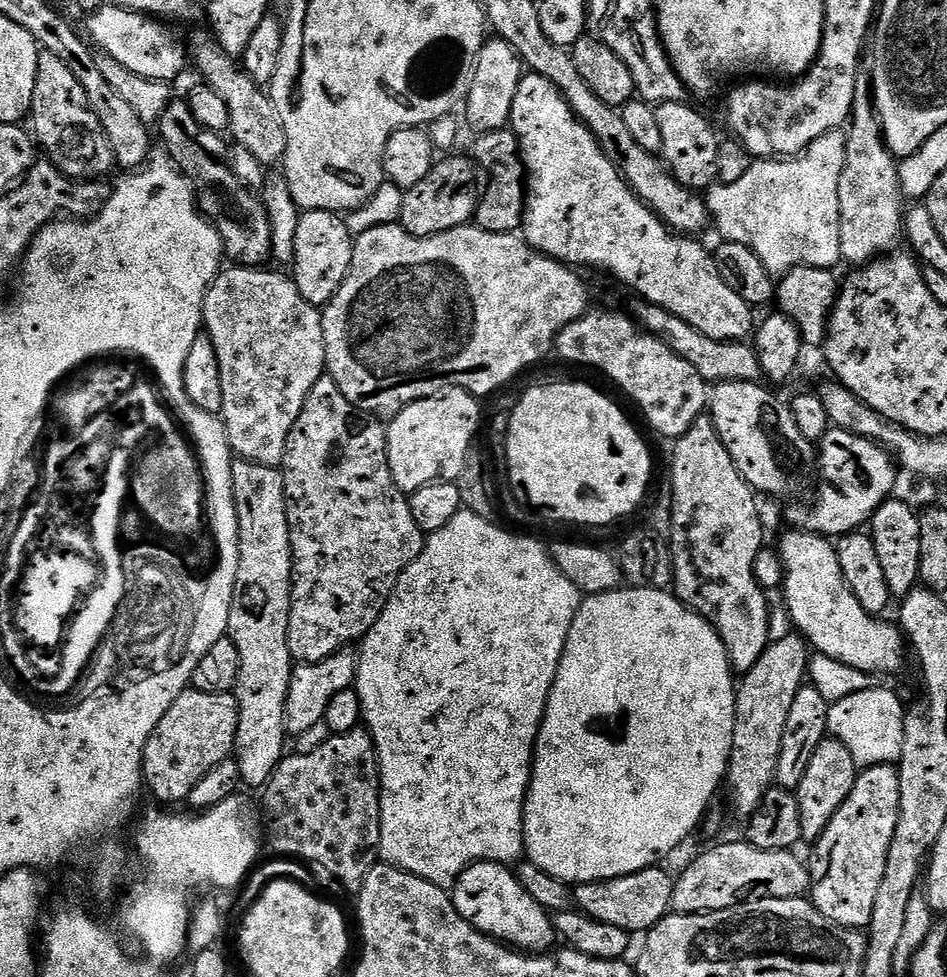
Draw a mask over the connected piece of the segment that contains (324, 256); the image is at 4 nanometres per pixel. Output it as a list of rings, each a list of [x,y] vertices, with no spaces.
[[[309,212],[300,216],[294,237],[294,279],[306,302],[323,306],[338,294],[347,278],[352,261],[354,237],[348,229],[347,219],[335,212]]]

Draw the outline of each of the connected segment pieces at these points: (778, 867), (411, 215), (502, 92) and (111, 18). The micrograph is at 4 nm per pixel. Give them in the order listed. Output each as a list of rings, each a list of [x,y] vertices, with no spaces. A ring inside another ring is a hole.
[[[720,844],[709,852],[704,852],[684,873],[675,877],[672,886],[673,913],[682,916],[693,916],[703,912],[717,912],[733,908],[739,904],[751,901],[753,898],[767,898],[773,896],[779,900],[785,900],[791,896],[803,897],[810,888],[810,872],[802,861],[796,857],[795,851],[771,852],[770,850],[758,850],[752,844]]]
[[[448,154],[437,159],[432,172],[418,182],[418,186],[407,189],[402,198],[402,214],[398,221],[410,235],[418,238],[437,236],[469,223],[475,217],[480,204],[481,181],[476,181],[478,169],[467,155]]]
[[[499,38],[485,39],[482,50],[476,59],[474,74],[470,82],[468,96],[462,105],[463,119],[473,128],[473,133],[497,132],[499,128],[508,128],[512,118],[514,94],[518,94],[518,86],[522,75],[520,55],[506,41]]]
[[[105,6],[96,9],[87,17],[88,36],[101,49],[103,55],[109,56],[118,62],[118,66],[124,67],[130,74],[141,76],[142,79],[173,82],[184,72],[184,52],[180,49],[180,44],[172,36],[167,36],[163,32],[161,25],[149,20],[144,16],[137,16],[135,12],[127,12],[124,8],[115,6]]]

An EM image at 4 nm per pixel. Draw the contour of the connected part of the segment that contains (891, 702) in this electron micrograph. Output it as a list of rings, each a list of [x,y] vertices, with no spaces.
[[[875,687],[856,692],[829,703],[828,736],[836,739],[853,755],[857,769],[899,761],[904,741],[906,706],[889,687]]]

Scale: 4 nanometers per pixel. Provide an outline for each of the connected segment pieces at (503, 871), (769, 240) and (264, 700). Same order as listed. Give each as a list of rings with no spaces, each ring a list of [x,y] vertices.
[[[481,860],[479,864],[469,864],[468,869],[459,876],[456,883],[450,889],[452,904],[482,934],[492,936],[500,943],[508,945],[529,954],[544,954],[553,947],[552,943],[557,943],[556,928],[552,924],[552,916],[522,886],[519,875],[509,865],[495,864],[492,860]]]
[[[843,131],[827,132],[822,134],[822,138],[814,141],[805,152],[799,156],[791,158],[777,158],[775,160],[757,160],[753,159],[748,165],[746,174],[742,174],[742,178],[738,178],[738,182],[730,182],[729,184],[721,184],[719,182],[712,185],[706,192],[706,203],[708,206],[708,215],[711,223],[716,224],[716,228],[720,231],[719,239],[729,244],[741,244],[750,250],[754,250],[754,254],[758,254],[758,258],[762,258],[762,266],[766,266],[766,270],[774,278],[782,278],[791,268],[800,268],[802,265],[814,266],[815,268],[831,268],[837,267],[841,263],[840,239],[838,238],[838,218],[840,211],[838,210],[838,178],[842,178],[842,166],[844,165],[844,155],[846,154],[847,135]]]
[[[236,462],[232,466],[232,493],[236,503],[238,534],[240,535],[240,565],[234,582],[234,598],[230,606],[230,622],[227,639],[238,646],[238,682],[234,695],[238,702],[238,734],[234,759],[240,779],[245,785],[256,790],[264,785],[274,774],[286,755],[284,740],[284,711],[294,661],[288,645],[288,627],[292,609],[292,543],[288,525],[288,507],[284,493],[284,473],[280,468],[267,468],[261,464]]]

